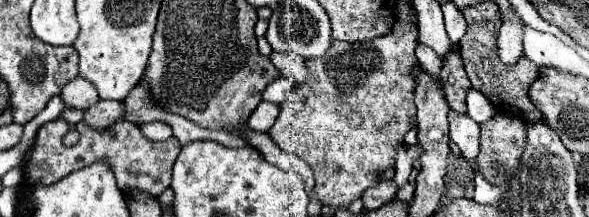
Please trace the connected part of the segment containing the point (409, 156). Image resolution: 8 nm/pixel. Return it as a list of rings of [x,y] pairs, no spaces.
[[[402,146],[400,152],[396,154],[396,166],[394,166],[396,176],[394,176],[394,180],[398,186],[404,186],[404,182],[408,182],[408,176],[412,172],[412,162],[420,156],[420,152],[422,152],[420,146],[414,146],[414,148]]]

